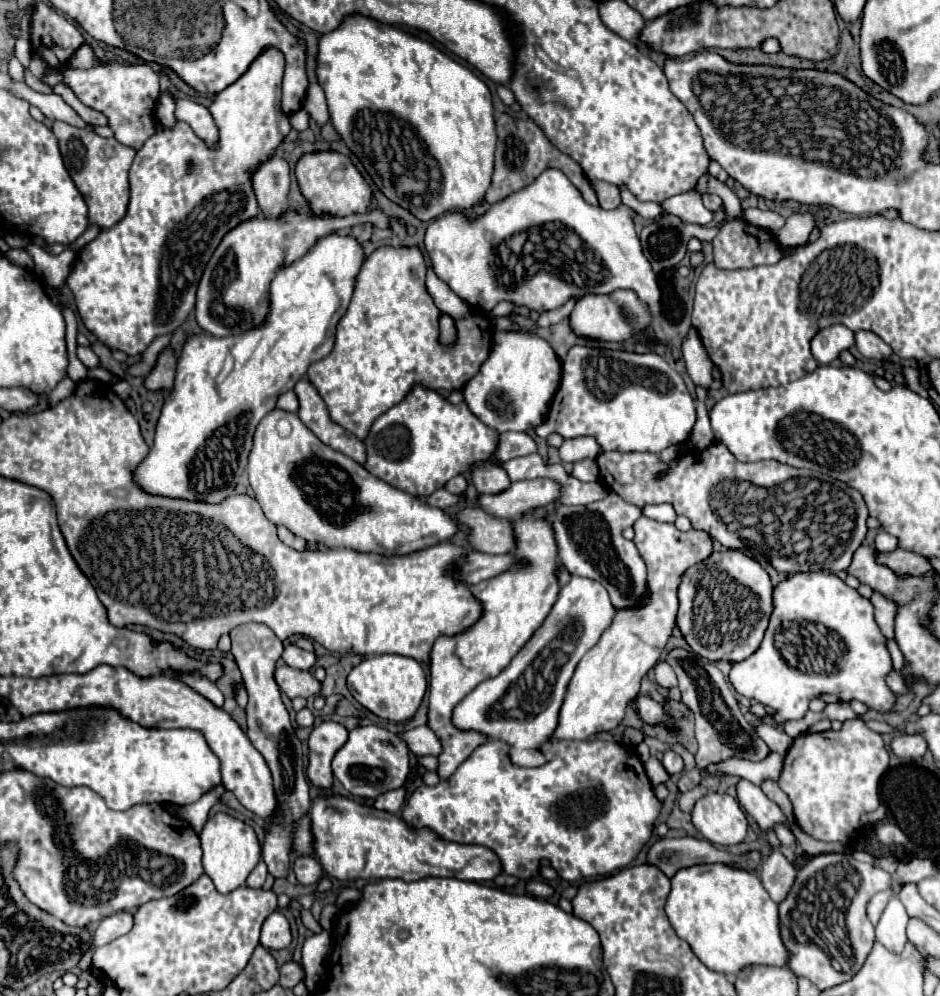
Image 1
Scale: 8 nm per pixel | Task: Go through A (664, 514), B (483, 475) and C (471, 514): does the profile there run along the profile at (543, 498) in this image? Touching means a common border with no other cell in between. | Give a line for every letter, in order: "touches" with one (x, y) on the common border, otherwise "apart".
A: apart
B: touches (497, 491)
C: touches (492, 516)

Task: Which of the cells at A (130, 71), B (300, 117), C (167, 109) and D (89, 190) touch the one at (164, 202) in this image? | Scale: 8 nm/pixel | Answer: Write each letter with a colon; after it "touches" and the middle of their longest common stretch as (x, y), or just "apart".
A: touches (147, 139)
B: touches (289, 121)
C: touches (168, 129)
D: touches (129, 195)

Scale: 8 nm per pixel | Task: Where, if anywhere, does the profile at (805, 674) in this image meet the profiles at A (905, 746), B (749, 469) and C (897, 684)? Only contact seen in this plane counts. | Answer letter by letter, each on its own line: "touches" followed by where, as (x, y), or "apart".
A: apart
B: touches (812, 571)
C: touches (888, 684)

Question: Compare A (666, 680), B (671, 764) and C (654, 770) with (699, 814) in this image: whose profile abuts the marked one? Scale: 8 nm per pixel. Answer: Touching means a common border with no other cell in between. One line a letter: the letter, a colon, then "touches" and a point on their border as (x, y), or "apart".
A: apart
B: apart
C: apart

